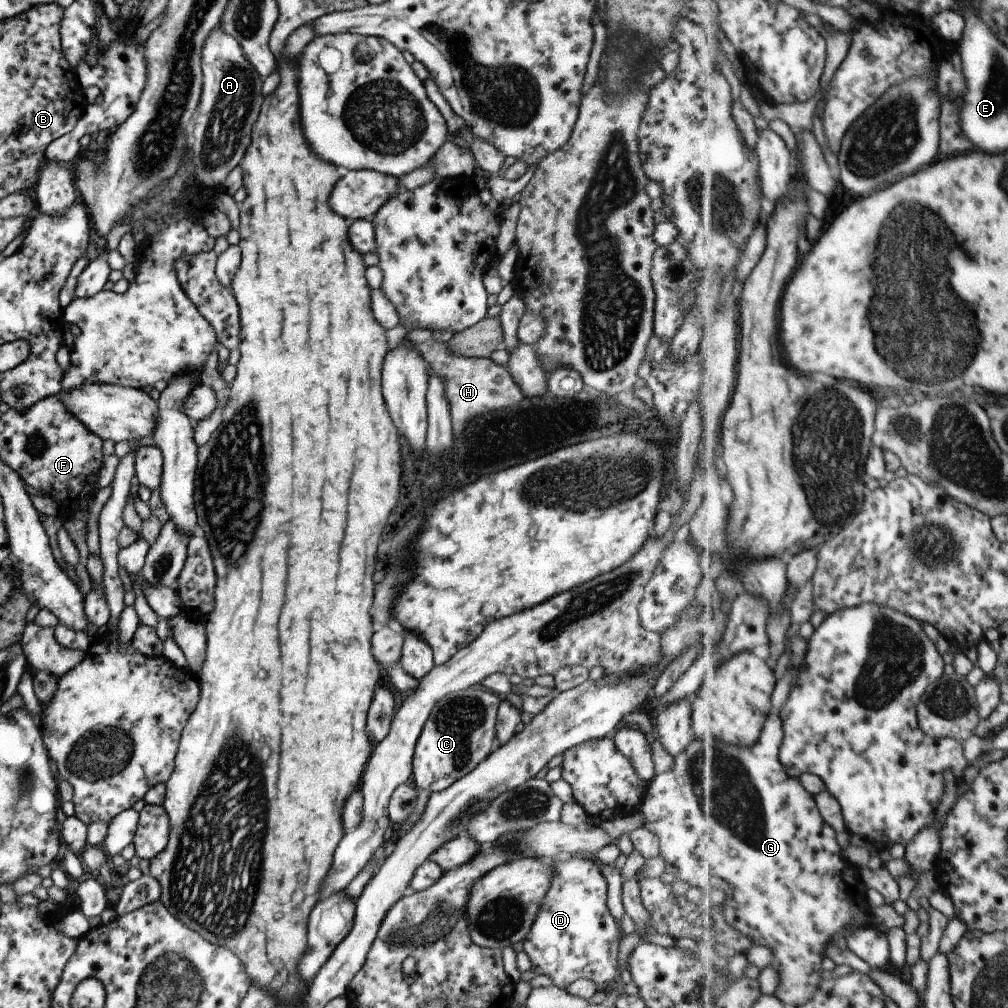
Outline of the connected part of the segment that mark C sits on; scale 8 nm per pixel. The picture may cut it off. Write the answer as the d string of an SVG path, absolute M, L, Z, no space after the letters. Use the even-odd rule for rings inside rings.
M481 684L447 694L437 701L414 747L410 775L413 786L431 793L443 791L499 748L494 727L500 702L499 696L484 690Z

